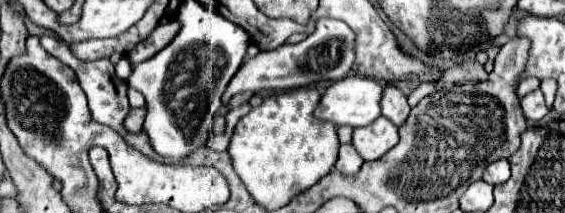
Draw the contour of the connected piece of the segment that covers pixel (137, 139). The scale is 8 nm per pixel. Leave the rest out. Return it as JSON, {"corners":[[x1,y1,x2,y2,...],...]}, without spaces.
{"corners":[[52,33,40,35,40,43,42,43,42,47,44,47,50,55,58,57,62,63,66,63,68,67,74,69,74,73,76,73,76,77,78,77,78,83,80,83,80,87,84,89,86,97,88,97,88,109,90,109,92,119,94,119,96,123,108,125,108,127,112,127,112,129,116,129,116,131,122,131,124,137,126,137,126,141,128,141,130,145,134,145,138,151,142,151,144,155,150,157,152,145,150,145,150,139,146,137,146,133,144,133,144,131,140,131,140,133,130,133,130,131,126,131,126,129,122,127,122,121,124,121,124,117,126,117,126,113,128,113,128,109,130,109,130,105,128,105,128,95,126,95,128,85,126,85,126,81,122,81,122,79,116,77,114,65,110,63,110,59,98,59,98,61,94,61,94,63,80,61,80,59,76,59,76,57,70,53,68,45,62,43,60,37,56,37,56,35,52,35]]}

